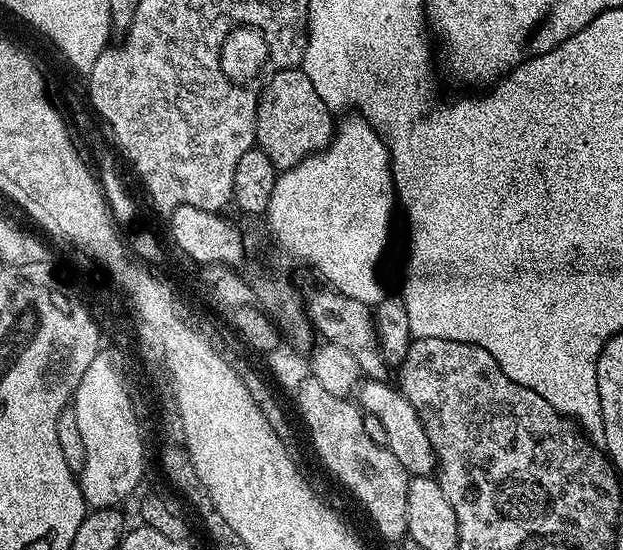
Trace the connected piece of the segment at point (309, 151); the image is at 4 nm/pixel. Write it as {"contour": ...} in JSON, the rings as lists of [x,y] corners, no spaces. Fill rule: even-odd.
{"contour":[[[299,67],[278,71],[277,74],[270,76],[269,83],[271,88],[264,95],[262,92],[259,99],[259,110],[255,117],[255,141],[261,150],[269,153],[276,172],[288,171],[305,157],[315,154],[316,151],[322,151],[331,142],[337,123],[334,118],[331,120],[332,109],[325,105],[325,101],[321,101],[321,97],[317,97],[313,81],[309,81],[309,77],[305,77],[305,73]]]}

